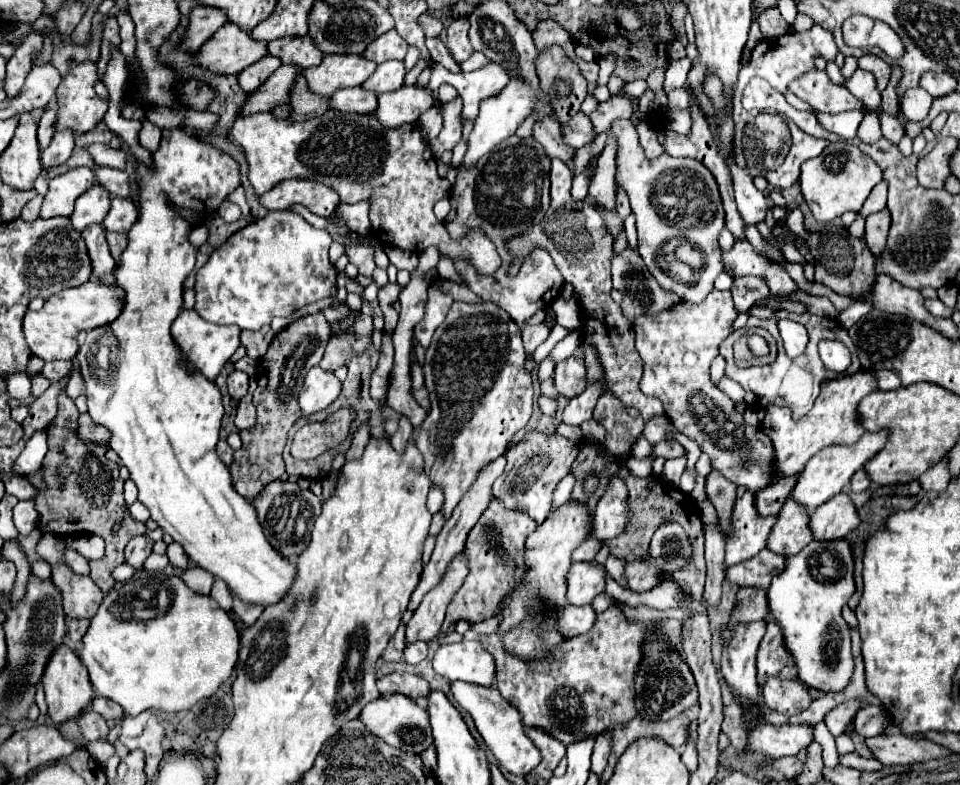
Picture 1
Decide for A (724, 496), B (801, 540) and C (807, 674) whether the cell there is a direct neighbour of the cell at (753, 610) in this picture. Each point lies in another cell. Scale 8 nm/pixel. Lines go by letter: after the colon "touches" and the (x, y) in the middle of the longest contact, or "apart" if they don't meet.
A: apart
B: apart
C: touches (767, 604)

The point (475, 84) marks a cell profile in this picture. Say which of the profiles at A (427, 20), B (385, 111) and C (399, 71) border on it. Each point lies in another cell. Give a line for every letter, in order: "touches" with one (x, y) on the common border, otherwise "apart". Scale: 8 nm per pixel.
A: apart
B: touches (431, 94)
C: apart

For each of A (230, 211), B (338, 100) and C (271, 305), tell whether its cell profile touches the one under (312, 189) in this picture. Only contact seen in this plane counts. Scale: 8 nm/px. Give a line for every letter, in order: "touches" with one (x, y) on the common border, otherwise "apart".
A: apart
B: apart
C: touches (278, 210)

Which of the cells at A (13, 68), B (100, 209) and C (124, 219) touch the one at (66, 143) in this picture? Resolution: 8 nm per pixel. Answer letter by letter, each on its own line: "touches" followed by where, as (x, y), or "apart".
A: apart
B: apart
C: apart

